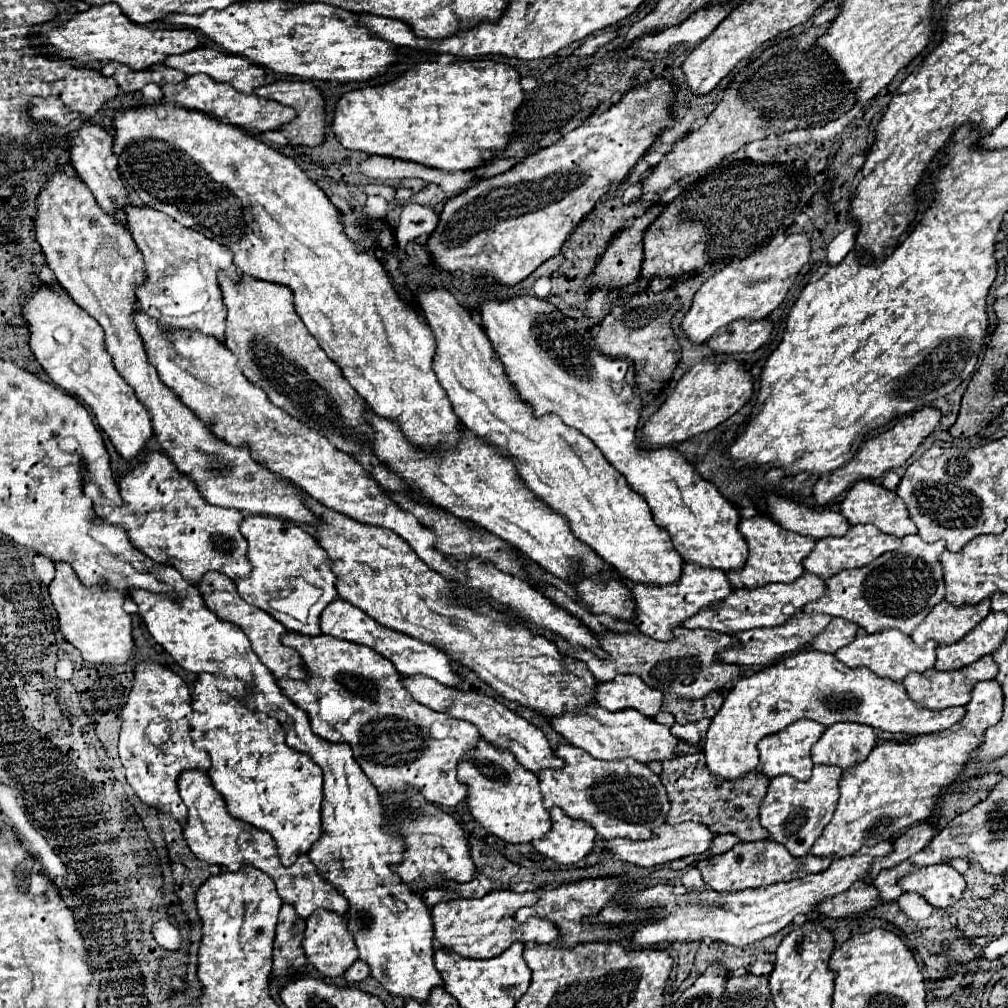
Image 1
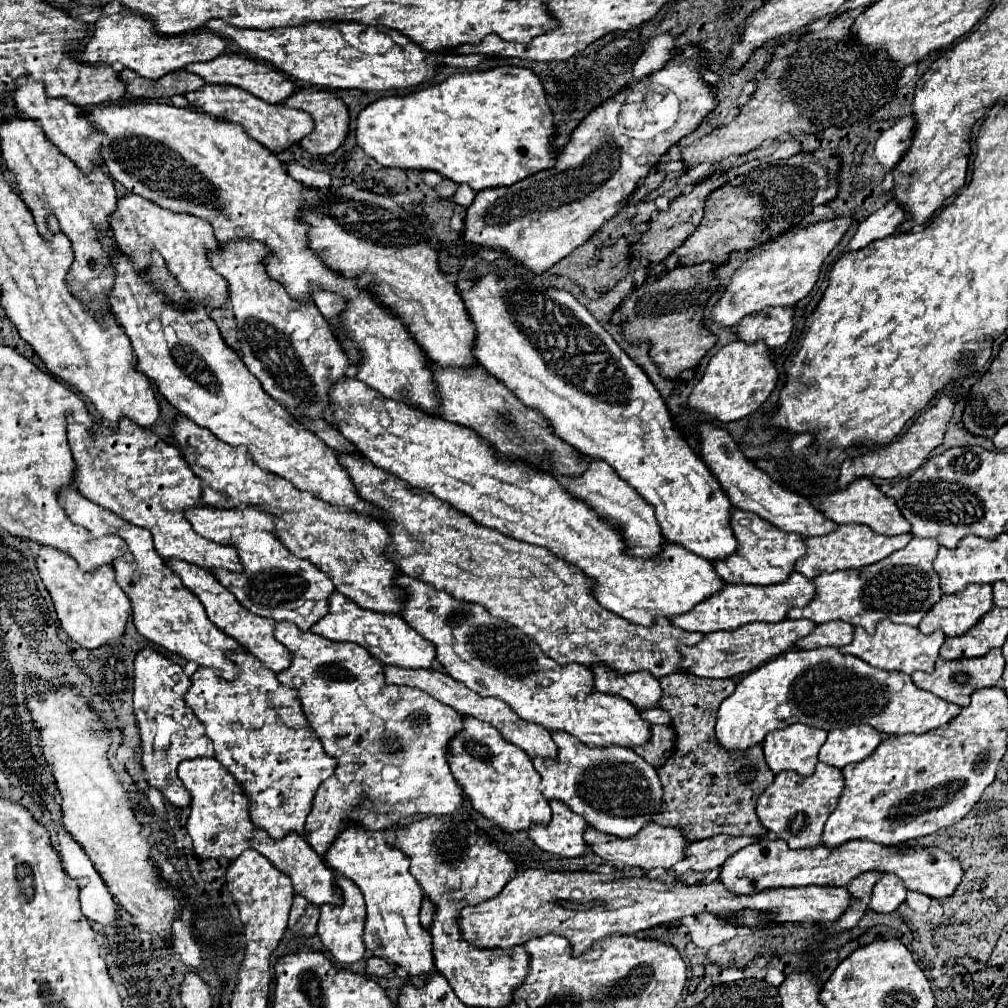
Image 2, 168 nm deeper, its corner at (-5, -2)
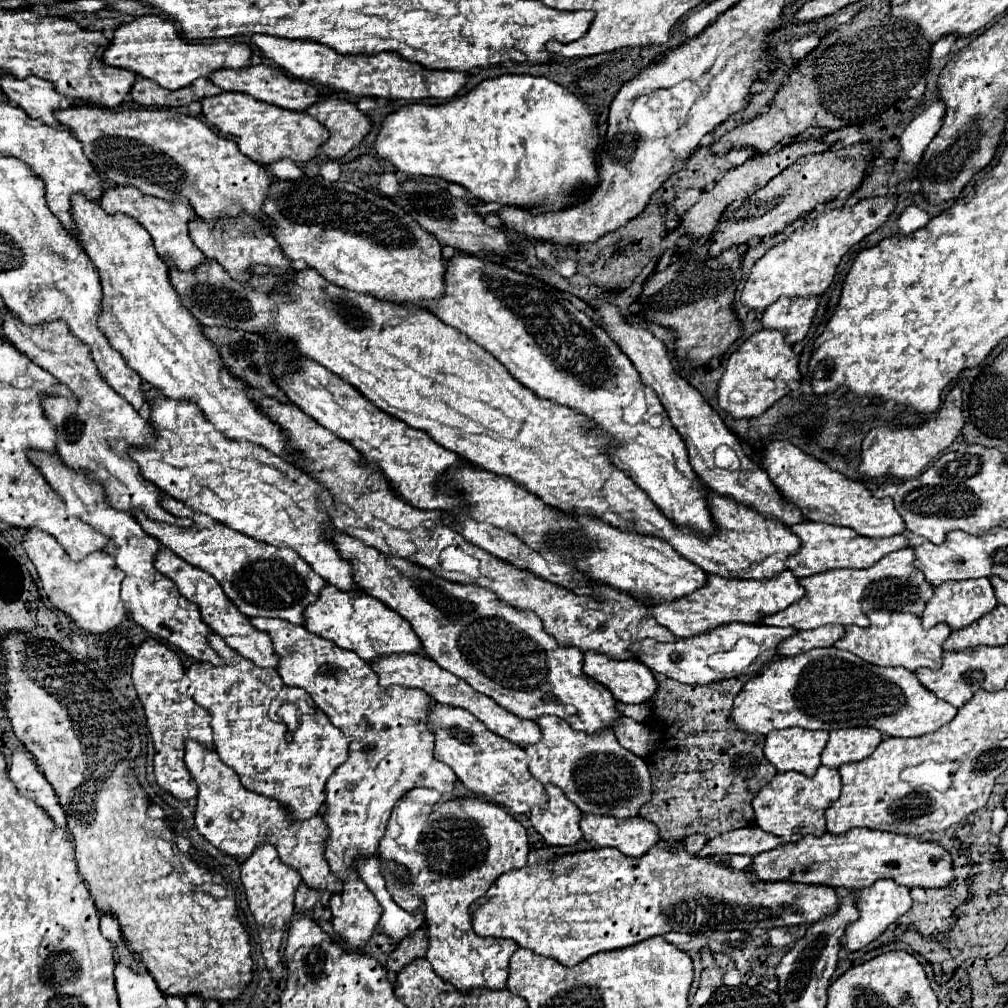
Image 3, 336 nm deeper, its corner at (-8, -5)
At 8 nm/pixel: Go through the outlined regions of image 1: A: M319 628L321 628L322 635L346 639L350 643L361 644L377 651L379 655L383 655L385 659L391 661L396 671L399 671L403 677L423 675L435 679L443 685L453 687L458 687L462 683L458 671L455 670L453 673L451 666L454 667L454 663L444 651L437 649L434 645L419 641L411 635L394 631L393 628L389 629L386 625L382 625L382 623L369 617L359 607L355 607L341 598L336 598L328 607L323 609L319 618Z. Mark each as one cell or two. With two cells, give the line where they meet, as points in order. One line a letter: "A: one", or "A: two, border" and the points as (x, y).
A: one

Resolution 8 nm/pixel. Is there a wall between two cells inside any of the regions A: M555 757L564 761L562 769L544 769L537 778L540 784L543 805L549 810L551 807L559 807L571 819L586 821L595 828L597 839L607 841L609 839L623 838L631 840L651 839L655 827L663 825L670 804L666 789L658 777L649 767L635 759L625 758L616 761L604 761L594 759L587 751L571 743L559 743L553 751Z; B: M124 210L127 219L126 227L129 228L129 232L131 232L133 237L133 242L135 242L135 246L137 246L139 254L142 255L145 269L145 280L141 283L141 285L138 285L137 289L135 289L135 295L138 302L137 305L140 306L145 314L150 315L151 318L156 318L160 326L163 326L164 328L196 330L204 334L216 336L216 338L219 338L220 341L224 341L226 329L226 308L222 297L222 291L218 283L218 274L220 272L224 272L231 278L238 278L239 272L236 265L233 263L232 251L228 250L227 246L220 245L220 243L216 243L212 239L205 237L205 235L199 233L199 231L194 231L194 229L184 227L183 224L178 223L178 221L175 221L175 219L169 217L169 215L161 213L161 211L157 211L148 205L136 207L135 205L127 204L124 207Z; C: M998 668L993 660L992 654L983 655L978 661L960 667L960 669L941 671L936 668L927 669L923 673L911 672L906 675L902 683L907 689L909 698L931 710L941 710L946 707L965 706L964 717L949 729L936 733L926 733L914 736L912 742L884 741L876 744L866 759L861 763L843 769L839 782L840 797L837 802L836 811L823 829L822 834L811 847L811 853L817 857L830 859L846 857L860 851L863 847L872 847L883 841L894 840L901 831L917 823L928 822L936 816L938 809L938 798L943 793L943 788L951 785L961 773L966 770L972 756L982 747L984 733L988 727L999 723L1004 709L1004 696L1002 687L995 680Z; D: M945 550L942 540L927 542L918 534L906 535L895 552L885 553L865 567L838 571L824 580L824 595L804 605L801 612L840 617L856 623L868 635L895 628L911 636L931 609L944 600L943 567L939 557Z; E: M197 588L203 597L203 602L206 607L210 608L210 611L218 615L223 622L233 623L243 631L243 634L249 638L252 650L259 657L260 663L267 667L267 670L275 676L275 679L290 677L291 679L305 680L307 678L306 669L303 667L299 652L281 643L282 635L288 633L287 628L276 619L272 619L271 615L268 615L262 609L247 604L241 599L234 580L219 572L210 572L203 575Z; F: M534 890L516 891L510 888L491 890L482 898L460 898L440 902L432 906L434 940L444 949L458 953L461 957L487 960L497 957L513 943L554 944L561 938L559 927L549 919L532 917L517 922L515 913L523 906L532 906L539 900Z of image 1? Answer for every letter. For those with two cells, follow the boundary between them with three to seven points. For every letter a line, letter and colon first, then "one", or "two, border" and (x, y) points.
A: one
B: one
C: two, border (994, 680), (988, 679), (977, 682), (970, 690), (970, 698), (966, 706)
D: one
E: one
F: one

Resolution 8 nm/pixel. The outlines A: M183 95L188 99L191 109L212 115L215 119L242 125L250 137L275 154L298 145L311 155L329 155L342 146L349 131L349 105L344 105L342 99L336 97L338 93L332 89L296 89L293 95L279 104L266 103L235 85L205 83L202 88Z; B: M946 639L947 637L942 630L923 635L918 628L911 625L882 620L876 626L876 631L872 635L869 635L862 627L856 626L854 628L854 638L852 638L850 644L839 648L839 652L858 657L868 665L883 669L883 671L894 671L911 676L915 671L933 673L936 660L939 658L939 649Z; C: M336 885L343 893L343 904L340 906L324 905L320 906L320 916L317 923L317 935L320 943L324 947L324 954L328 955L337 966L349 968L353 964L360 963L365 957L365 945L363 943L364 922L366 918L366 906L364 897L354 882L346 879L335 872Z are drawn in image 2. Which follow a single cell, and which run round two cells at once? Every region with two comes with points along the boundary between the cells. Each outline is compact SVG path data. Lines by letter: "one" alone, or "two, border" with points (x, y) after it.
A: two, border (280, 104), (303, 110), (313, 121), (313, 129), (298, 144)
B: one
C: one

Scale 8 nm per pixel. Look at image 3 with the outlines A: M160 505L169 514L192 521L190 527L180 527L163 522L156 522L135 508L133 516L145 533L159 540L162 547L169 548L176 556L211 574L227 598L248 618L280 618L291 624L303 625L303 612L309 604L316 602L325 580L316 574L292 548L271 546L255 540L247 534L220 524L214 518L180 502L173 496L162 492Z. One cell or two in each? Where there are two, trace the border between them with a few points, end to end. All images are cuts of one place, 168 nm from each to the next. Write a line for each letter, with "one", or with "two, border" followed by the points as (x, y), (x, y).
A: one

